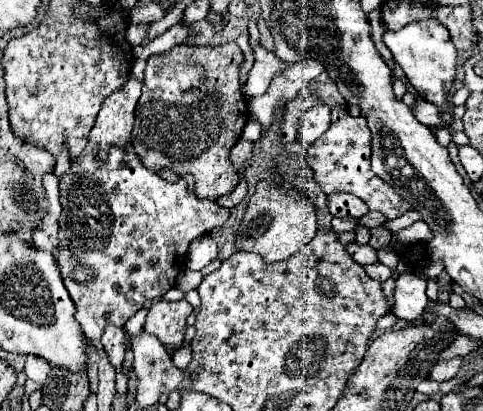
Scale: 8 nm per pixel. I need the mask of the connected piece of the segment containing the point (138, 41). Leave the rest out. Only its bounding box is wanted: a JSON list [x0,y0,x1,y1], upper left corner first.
[128,23,150,47]

